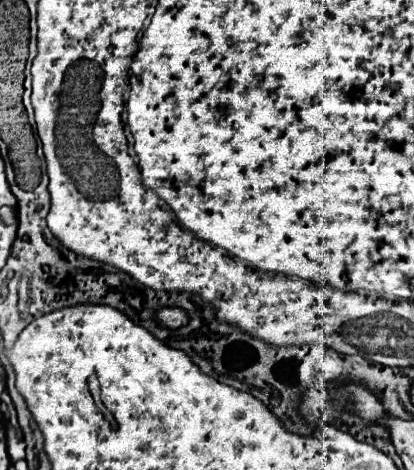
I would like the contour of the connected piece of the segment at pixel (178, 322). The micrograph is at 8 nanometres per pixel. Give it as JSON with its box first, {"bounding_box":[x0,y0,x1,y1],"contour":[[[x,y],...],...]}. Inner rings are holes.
{"bounding_box":[156,307,188,329],"contour":[[[164,307],[158,311],[156,319],[158,319],[158,323],[162,323],[168,329],[178,329],[188,323],[188,315],[180,307]]]}

